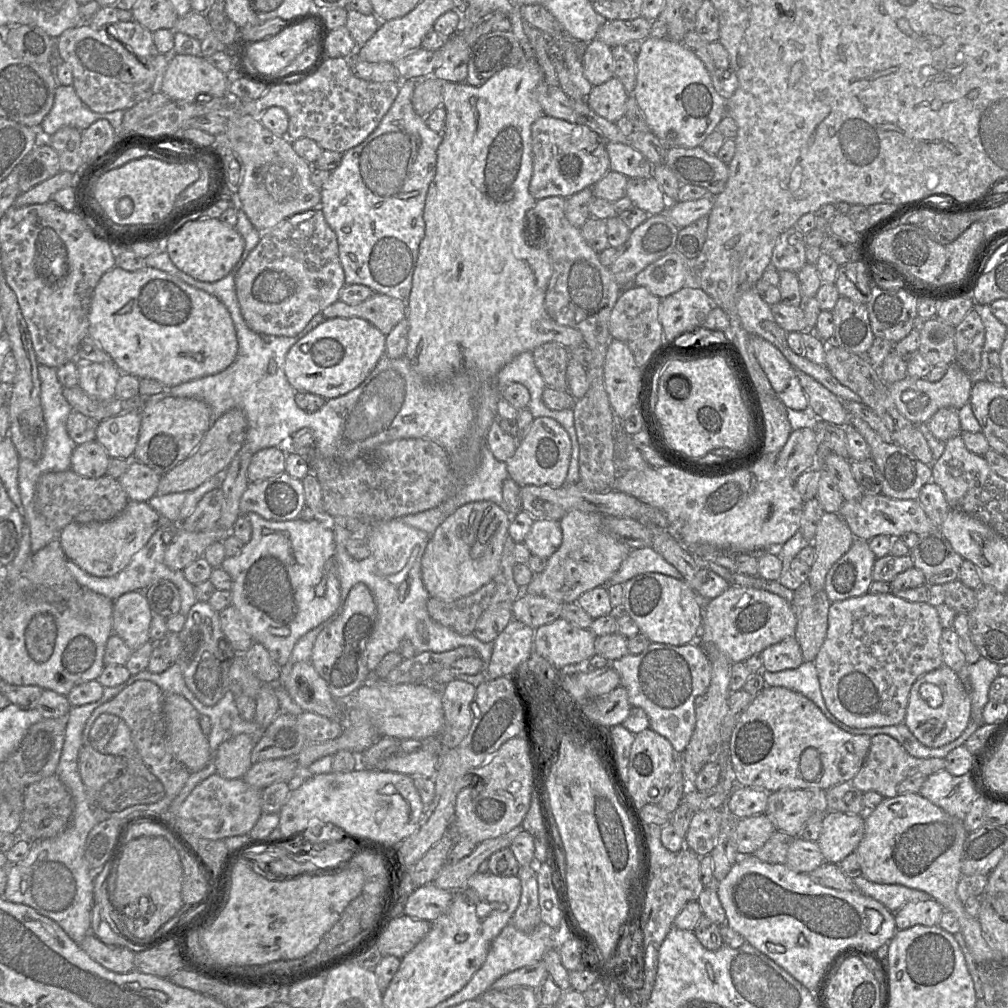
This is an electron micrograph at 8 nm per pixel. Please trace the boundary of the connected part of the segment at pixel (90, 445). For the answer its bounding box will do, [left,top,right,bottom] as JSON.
[70,440,110,478]

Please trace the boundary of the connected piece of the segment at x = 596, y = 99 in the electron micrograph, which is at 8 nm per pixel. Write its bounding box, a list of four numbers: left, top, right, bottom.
[585,76,629,123]

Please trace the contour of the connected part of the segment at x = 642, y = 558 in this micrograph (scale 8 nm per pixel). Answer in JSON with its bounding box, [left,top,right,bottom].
[608,547,683,584]

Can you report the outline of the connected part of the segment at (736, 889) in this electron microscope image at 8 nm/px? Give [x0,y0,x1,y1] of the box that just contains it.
[715,855,897,992]

